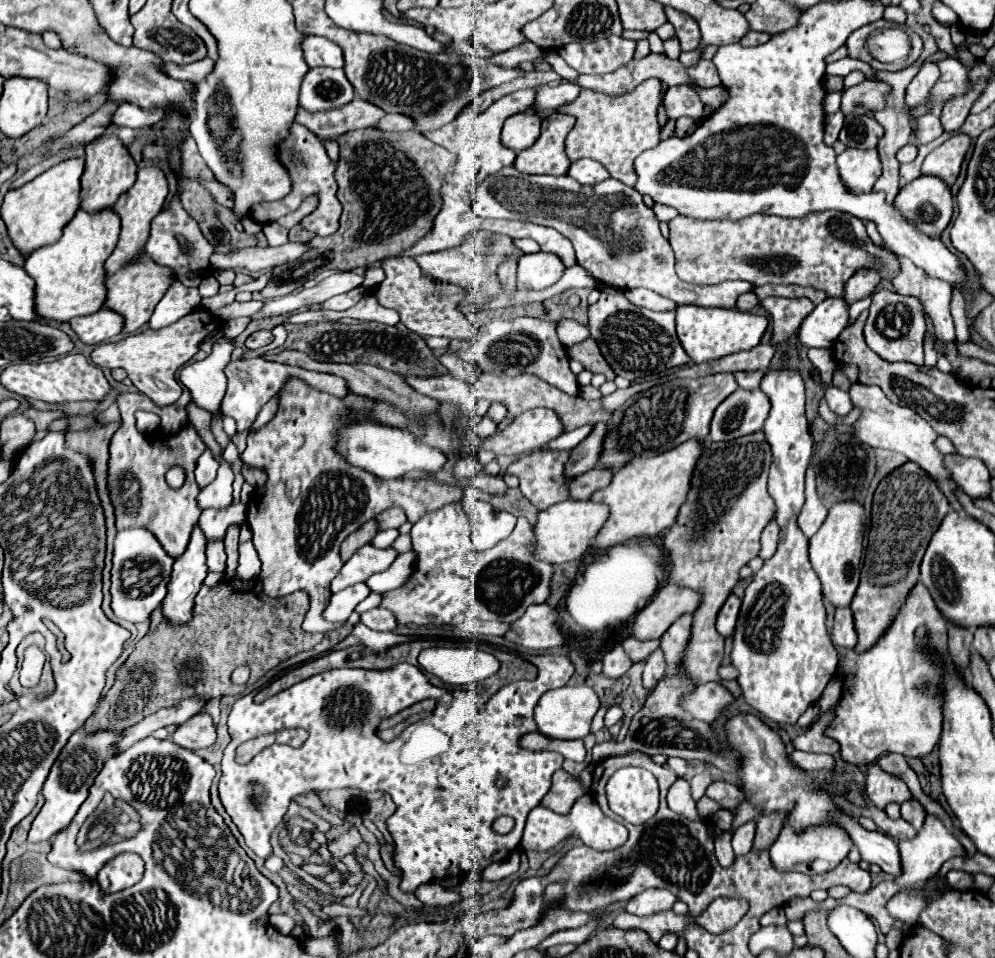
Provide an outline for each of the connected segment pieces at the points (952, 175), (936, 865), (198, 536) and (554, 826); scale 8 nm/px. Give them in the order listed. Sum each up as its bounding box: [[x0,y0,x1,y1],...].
[[922,134,970,186],[894,814,966,894],[160,526,208,626],[520,796,628,852]]

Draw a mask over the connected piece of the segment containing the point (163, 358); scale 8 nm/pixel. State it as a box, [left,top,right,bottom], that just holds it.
[92,310,210,404]

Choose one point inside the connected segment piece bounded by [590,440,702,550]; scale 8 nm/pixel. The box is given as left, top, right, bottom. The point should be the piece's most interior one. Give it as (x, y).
(644, 497)

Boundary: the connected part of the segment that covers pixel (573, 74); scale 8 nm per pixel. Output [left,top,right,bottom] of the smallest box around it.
[545,52,580,82]

